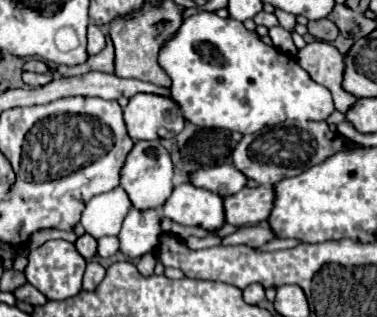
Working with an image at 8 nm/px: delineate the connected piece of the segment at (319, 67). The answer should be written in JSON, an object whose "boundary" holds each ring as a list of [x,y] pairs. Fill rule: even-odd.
{"boundary":[[[324,41],[308,43],[304,49],[298,51],[296,59],[298,59],[298,65],[316,83],[324,85],[332,93],[334,107],[340,113],[346,113],[356,103],[357,98],[352,97],[352,93],[344,91],[340,85],[340,77],[344,75],[344,69],[340,67],[340,63],[344,63],[344,59],[334,45],[324,43]]]}

